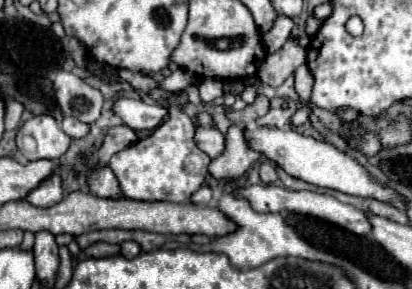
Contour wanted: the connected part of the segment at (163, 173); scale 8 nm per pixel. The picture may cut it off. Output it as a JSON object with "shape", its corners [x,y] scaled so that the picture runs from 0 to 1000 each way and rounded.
{"shape":[[[413,367],[408,408],[350,484],[277,533],[267,581],[286,616],[291,657],[316,692],[408,692],[456,699],[505,609],[510,540],[471,498],[471,429],[442,374]]]}

